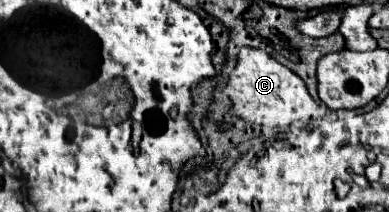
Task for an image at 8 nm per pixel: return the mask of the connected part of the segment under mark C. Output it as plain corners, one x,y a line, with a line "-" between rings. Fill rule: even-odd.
249,46
241,48
231,76
233,80
227,90
227,96
233,102
233,110
237,118
245,122
269,124
287,130
295,122
303,122
303,124
311,122
313,114
317,112
317,104
311,98
305,82
293,70
289,70
279,60
275,60
273,56
269,56
259,48
249,48
-
257,110
267,110
267,112
257,112

